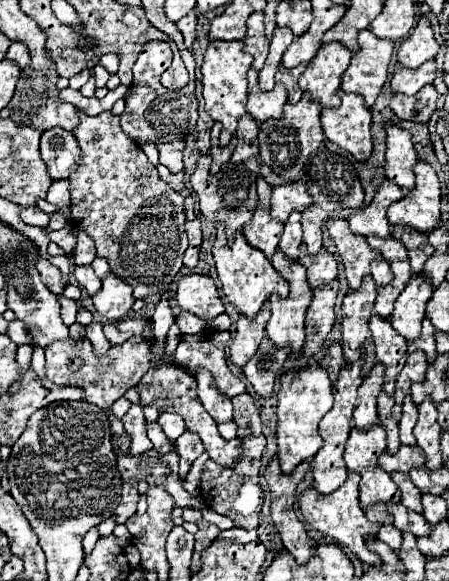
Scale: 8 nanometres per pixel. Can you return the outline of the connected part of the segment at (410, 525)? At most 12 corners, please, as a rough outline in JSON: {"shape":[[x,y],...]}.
{"shape":[[388,503],[394,525],[416,537],[430,535],[430,523],[402,503]]}

